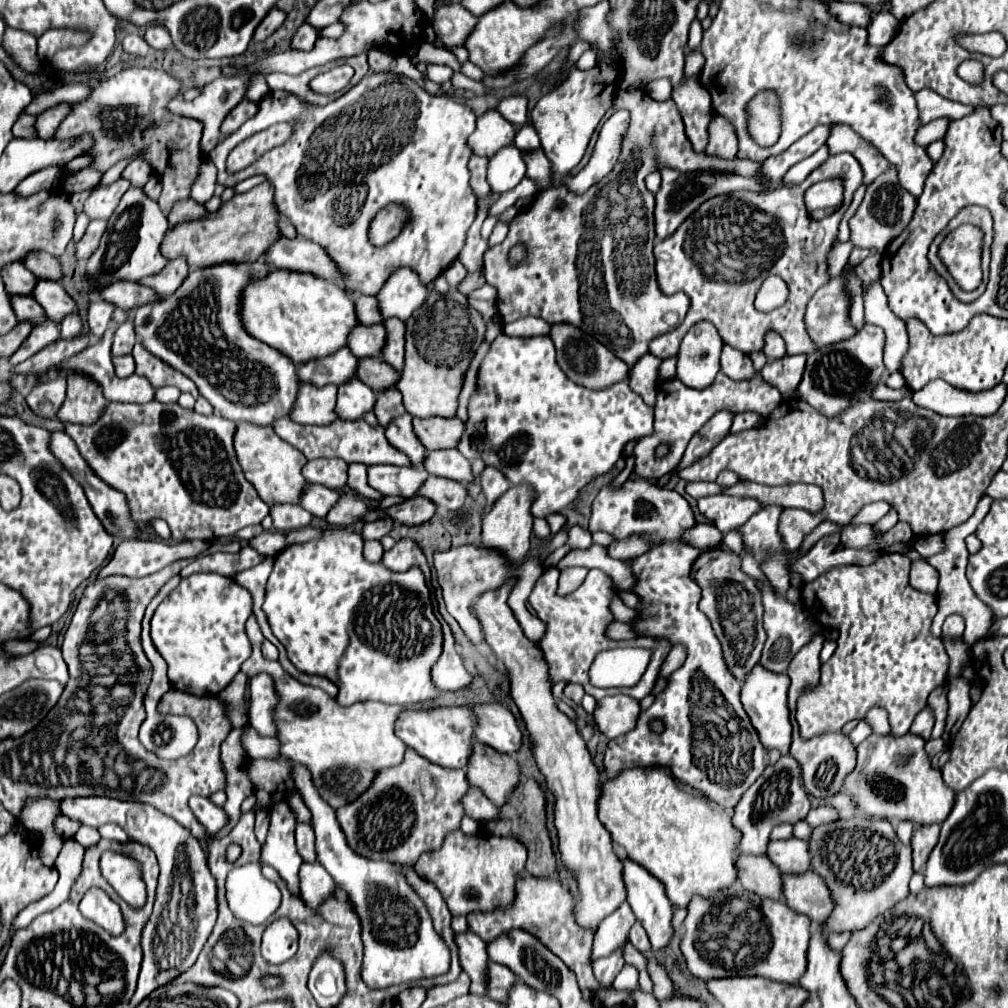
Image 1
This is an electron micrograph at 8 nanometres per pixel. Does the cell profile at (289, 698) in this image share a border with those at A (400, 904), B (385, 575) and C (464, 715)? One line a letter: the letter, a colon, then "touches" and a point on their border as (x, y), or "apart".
A: touches (314, 784)
B: touches (369, 700)
C: touches (395, 729)

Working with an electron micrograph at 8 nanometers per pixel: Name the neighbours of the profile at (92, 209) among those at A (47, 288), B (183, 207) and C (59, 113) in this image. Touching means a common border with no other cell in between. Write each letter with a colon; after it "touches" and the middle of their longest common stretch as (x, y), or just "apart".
A: apart
B: apart
C: apart

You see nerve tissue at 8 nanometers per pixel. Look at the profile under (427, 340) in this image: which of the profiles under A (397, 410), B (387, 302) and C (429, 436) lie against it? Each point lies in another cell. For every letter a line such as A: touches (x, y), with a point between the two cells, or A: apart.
A: touches (402, 399)
B: touches (419, 307)
C: touches (433, 416)

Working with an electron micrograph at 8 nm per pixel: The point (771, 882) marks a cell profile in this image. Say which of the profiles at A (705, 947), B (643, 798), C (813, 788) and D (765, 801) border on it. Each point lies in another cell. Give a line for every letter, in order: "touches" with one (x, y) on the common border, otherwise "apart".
A: touches (756, 893)
B: touches (737, 868)
C: apart
D: touches (753, 854)

